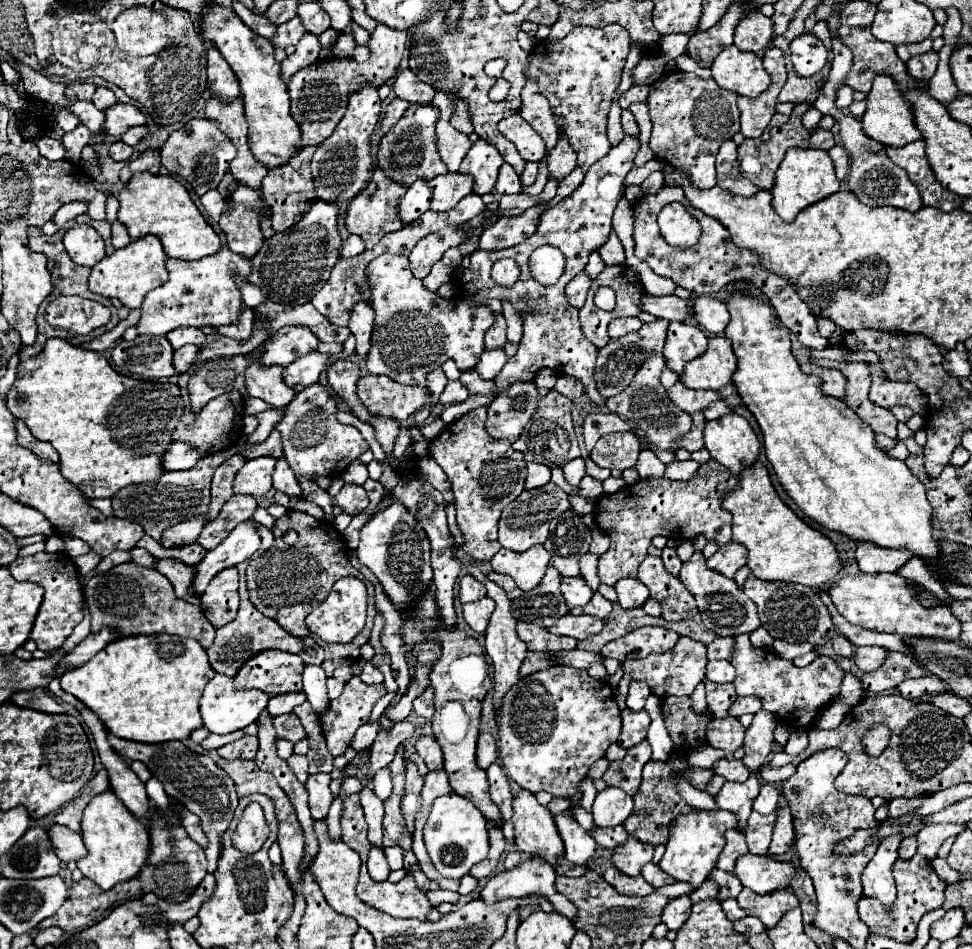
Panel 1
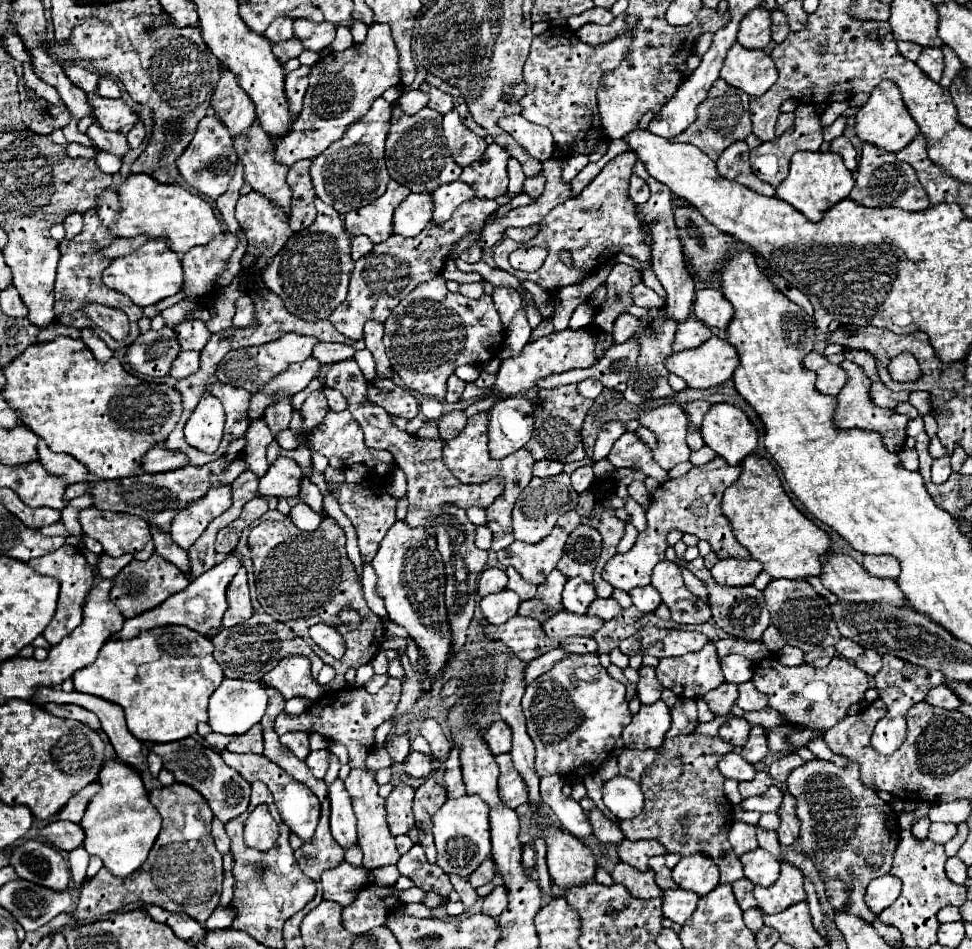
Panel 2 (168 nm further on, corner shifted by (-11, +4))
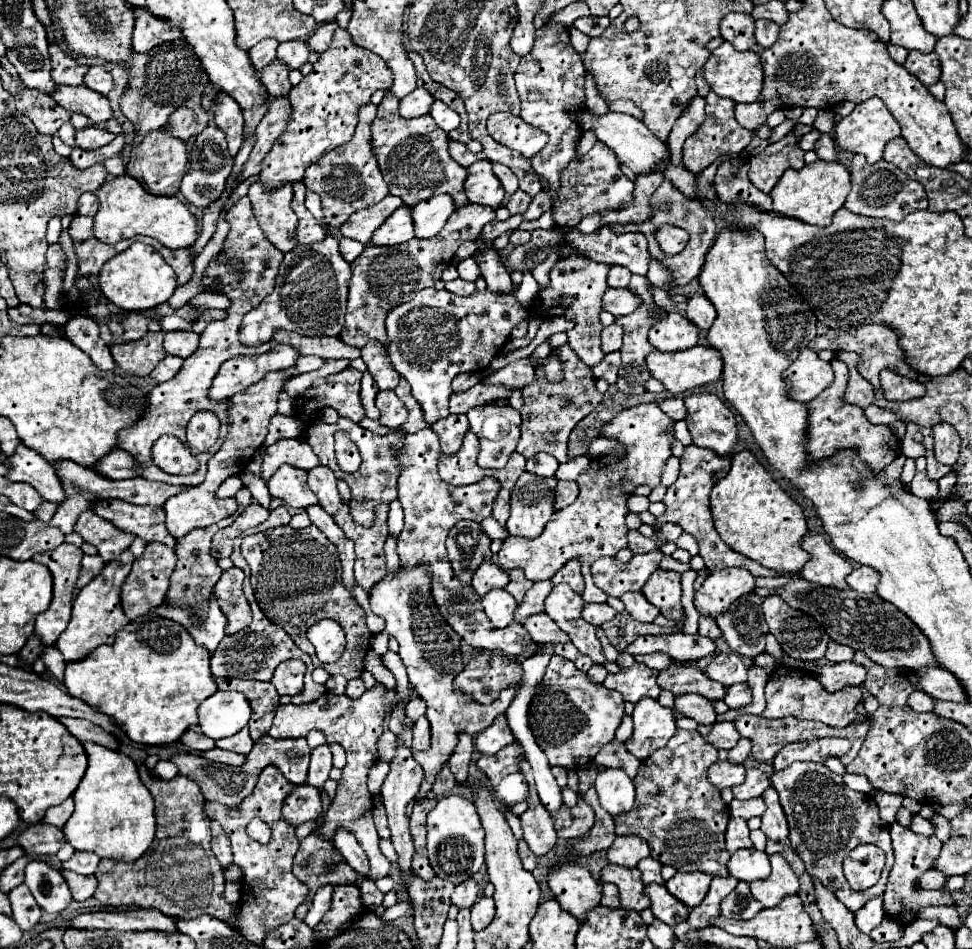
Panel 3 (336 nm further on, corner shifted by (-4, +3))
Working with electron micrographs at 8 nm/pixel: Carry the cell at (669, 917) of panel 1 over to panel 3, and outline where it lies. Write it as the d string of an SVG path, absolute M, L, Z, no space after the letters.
M647 885L645 895L651 901L653 915L663 923L667 923L669 927L675 927L677 923L683 923L687 919L689 909L679 899L669 895L665 885Z

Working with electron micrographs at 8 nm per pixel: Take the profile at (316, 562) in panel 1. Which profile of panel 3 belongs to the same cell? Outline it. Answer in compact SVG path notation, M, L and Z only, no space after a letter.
M285 525L245 537L241 551L251 567L251 587L257 595L261 611L265 611L265 617L279 627L281 623L285 623L283 629L289 633L295 645L313 659L315 667L319 665L319 659L313 645L305 637L307 627L321 619L337 621L347 637L347 653L333 665L323 663L323 669L329 675L341 673L345 679L361 677L363 657L369 647L371 631L365 625L365 611L341 583L341 563L337 559L337 549L333 547L333 543L329 543L329 539L315 525L309 525L301 531Z

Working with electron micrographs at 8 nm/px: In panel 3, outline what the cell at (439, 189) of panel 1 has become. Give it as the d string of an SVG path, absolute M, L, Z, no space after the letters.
M437 195L429 201L421 201L411 209L411 219L415 227L417 239L431 239L435 237L443 225L447 223L449 215L455 211L453 199L449 195Z

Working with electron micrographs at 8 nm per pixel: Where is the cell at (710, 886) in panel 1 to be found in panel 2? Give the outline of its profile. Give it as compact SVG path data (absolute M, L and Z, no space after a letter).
M690 734L664 740L656 762L642 774L640 786L646 796L642 812L632 820L620 822L624 836L630 840L658 840L668 852L704 852L720 868L720 884L732 884L740 880L744 876L742 866L728 842L732 804L724 796L722 784L726 778L718 770L720 758L733 748L732 744L726 744L718 736L710 738Z

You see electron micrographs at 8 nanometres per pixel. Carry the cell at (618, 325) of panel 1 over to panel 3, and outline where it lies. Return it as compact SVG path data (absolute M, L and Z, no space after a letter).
M613 323L609 327L603 327L603 343L601 343L601 349L605 353L613 353L613 351L619 351L621 349L621 337L623 337L623 331L621 331L621 325Z

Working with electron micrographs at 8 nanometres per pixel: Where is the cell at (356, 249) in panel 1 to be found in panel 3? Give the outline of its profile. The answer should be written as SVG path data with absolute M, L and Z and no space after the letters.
M345 237L339 239L339 253L341 253L343 259L349 261L349 263L353 263L353 261L363 253L363 249L365 249L365 247L363 247L361 243L353 241L353 239L345 239Z

